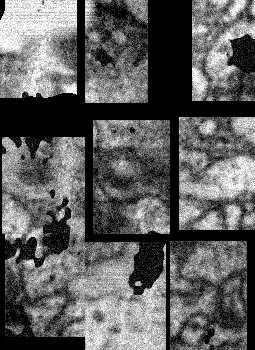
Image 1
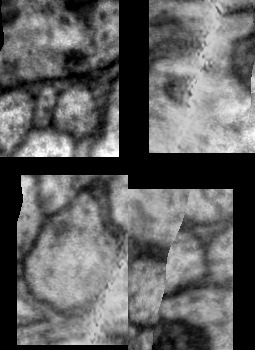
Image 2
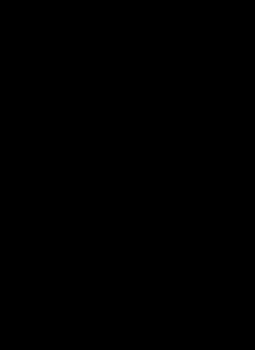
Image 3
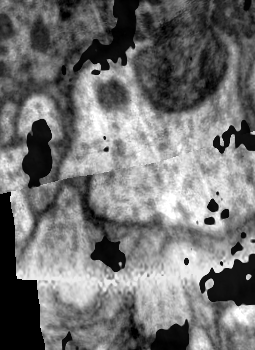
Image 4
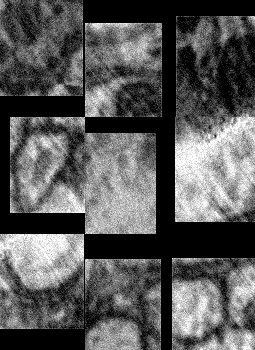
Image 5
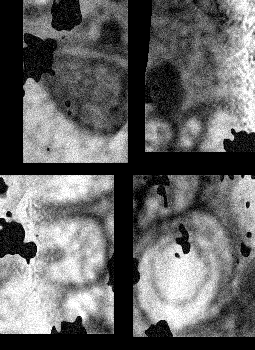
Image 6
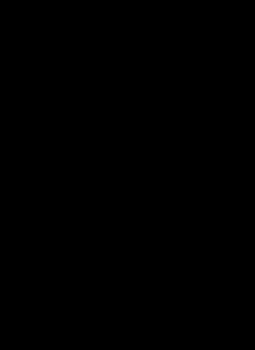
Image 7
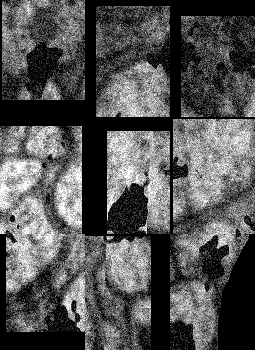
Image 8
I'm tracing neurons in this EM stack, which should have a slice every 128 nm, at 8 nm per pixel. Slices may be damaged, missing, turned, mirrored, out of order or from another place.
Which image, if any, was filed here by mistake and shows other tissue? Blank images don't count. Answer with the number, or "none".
1

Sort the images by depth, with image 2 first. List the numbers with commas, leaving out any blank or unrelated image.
2, 4, 8, 5, 6

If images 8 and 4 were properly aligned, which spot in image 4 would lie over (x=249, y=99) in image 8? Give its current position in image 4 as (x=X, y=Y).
(x=226, y=79)

